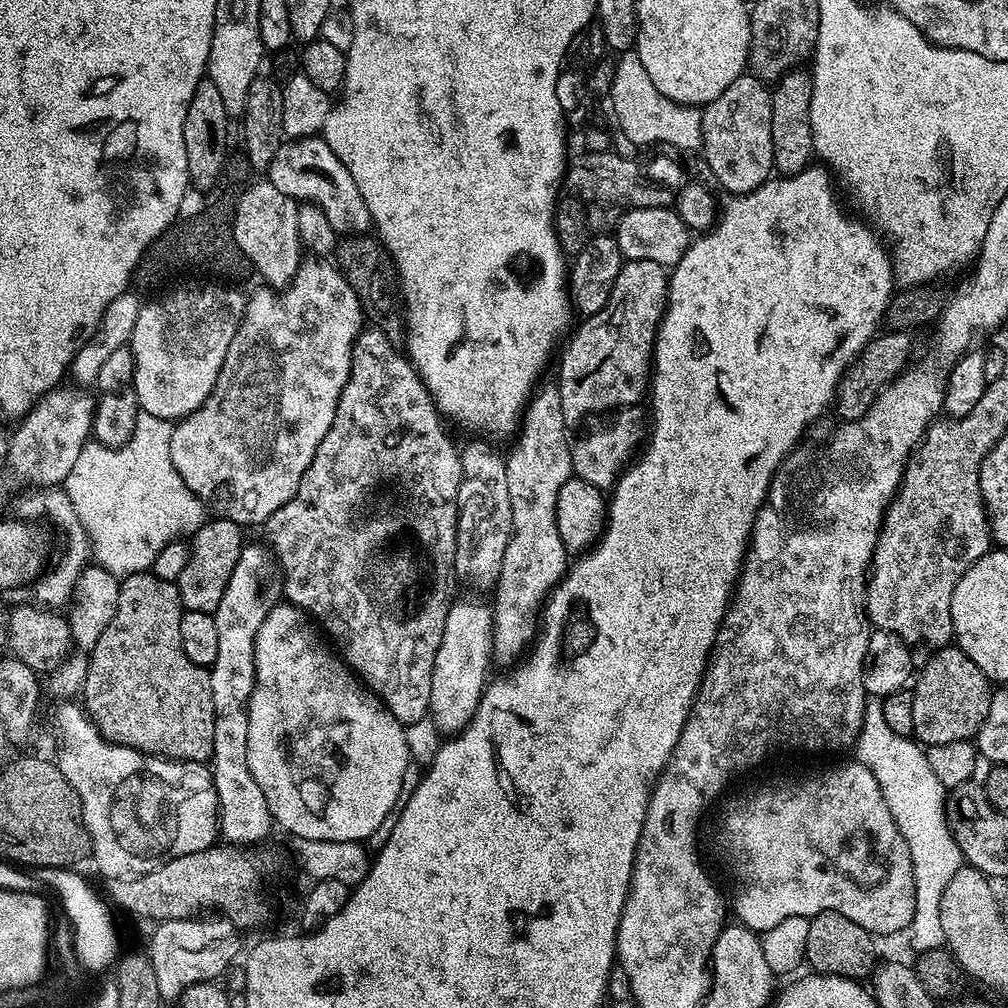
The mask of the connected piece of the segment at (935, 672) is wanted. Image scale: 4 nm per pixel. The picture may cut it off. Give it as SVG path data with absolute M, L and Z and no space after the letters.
M945 646L928 660L924 669L919 669L914 680L912 701L914 702L914 736L921 745L946 744L948 742L962 742L972 740L980 733L980 728L988 721L991 712L993 685L986 674L970 662L970 658L959 646Z

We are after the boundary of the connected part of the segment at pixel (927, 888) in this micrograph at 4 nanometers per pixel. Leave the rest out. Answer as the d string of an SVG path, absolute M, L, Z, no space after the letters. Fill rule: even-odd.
M869 703L865 712L864 729L860 732L860 739L854 745L855 752L855 759L866 765L870 774L874 774L874 778L878 778L878 784L890 806L890 810L894 814L896 824L899 825L900 832L903 833L910 846L912 861L916 870L916 914L910 925L915 951L921 952L942 948L946 941L940 907L942 906L944 891L962 867L960 841L956 839L950 827L950 816L946 811L946 790L942 786L942 782L938 782L938 774L934 774L934 770L930 770L927 751L915 739L902 734L894 734L894 730L888 725L888 718L884 714L883 703Z

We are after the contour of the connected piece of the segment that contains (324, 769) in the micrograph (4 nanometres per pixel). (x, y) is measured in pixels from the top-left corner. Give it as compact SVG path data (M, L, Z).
M291 602L278 603L272 607L270 614L266 614L256 643L256 689L252 692L249 706L251 724L250 734L248 735L248 757L250 758L254 778L260 783L262 790L266 794L273 821L279 827L281 824L288 831L288 834L308 839L322 839L325 842L368 842L368 839L384 823L386 823L385 825L389 823L390 817L397 811L398 805L405 795L404 779L408 776L408 764L410 765L408 733L405 725L394 718L394 714L386 707L383 700L348 667L347 663L337 653L336 657L324 645L323 638L325 639L318 631L317 625L310 619L308 613Z

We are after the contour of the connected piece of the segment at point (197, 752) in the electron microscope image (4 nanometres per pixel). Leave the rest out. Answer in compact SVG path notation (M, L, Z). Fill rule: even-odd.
M151 570L123 577L114 618L110 622L110 626L106 626L102 638L98 638L98 642L90 649L88 673L84 679L84 687L82 689L82 697L84 696L82 704L88 715L96 721L100 731L114 744L121 744L127 748L136 748L140 752L146 752L153 756L162 756L166 760L199 760L208 762L212 759L214 728L216 726L212 674L207 667L192 662L186 656L186 650L182 648L182 618L185 611L184 605L180 602L180 591L176 589L173 581L158 578L156 573Z

